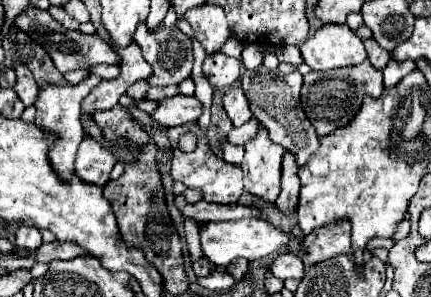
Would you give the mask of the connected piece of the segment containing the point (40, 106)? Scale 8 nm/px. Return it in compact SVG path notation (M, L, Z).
M91 74L87 76L83 82L79 84L69 84L69 86L43 86L37 94L37 100L35 100L35 108L37 108L37 116L35 116L35 124L41 126L43 130L47 132L57 132L61 136L61 140L51 146L51 152L49 152L49 160L53 164L53 168L57 170L57 174L61 178L71 178L73 174L73 162L75 162L75 152L77 152L77 146L79 142L85 138L85 132L83 132L83 126L79 122L79 116L81 116L81 100L101 82L99 76Z

